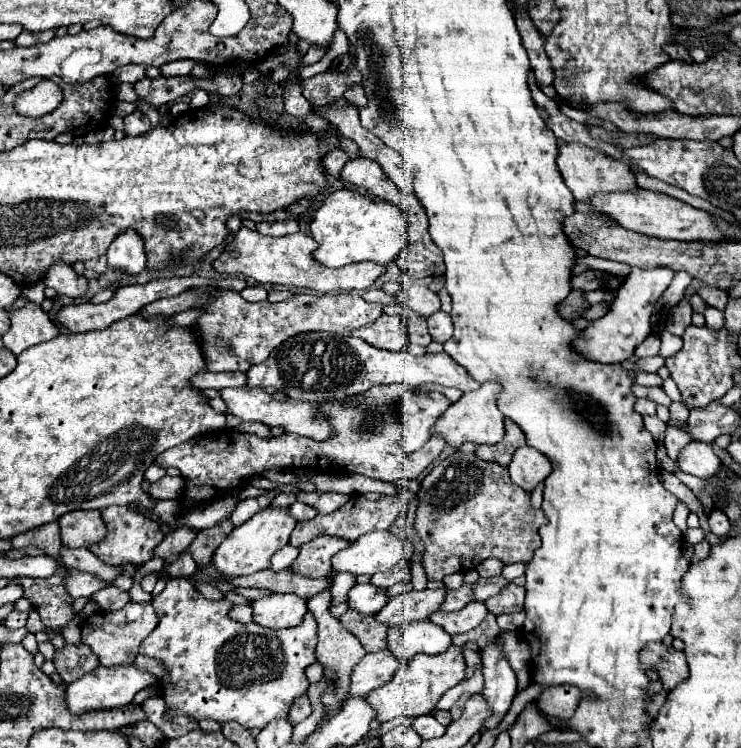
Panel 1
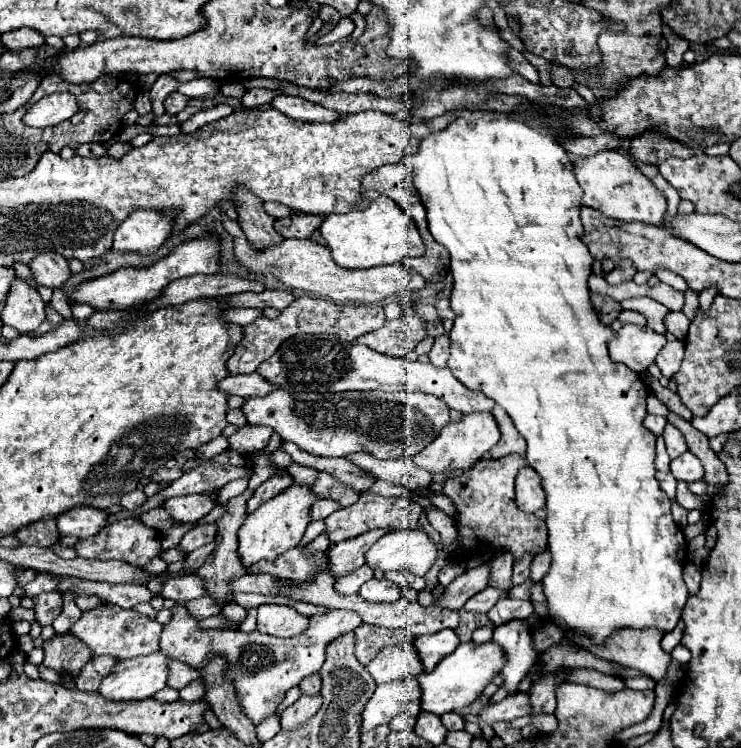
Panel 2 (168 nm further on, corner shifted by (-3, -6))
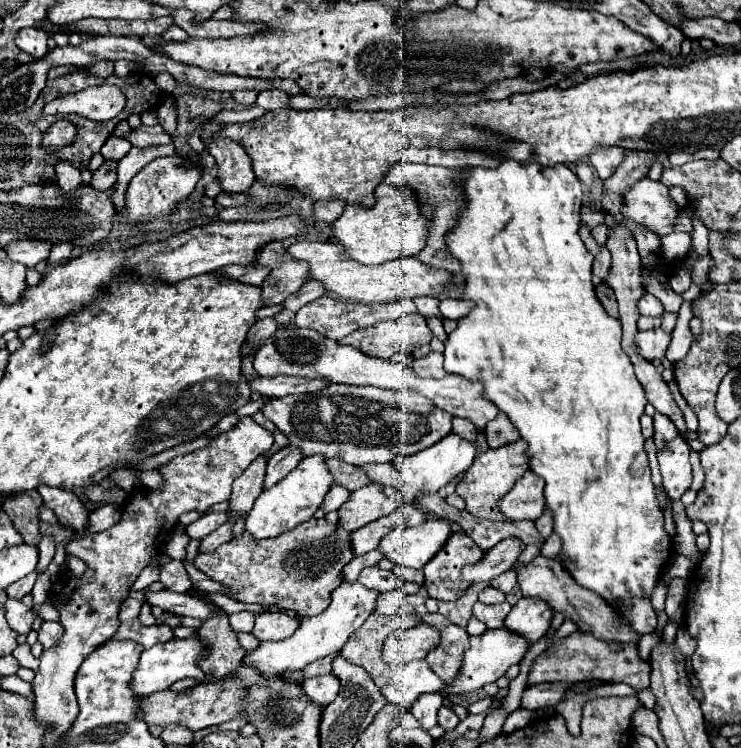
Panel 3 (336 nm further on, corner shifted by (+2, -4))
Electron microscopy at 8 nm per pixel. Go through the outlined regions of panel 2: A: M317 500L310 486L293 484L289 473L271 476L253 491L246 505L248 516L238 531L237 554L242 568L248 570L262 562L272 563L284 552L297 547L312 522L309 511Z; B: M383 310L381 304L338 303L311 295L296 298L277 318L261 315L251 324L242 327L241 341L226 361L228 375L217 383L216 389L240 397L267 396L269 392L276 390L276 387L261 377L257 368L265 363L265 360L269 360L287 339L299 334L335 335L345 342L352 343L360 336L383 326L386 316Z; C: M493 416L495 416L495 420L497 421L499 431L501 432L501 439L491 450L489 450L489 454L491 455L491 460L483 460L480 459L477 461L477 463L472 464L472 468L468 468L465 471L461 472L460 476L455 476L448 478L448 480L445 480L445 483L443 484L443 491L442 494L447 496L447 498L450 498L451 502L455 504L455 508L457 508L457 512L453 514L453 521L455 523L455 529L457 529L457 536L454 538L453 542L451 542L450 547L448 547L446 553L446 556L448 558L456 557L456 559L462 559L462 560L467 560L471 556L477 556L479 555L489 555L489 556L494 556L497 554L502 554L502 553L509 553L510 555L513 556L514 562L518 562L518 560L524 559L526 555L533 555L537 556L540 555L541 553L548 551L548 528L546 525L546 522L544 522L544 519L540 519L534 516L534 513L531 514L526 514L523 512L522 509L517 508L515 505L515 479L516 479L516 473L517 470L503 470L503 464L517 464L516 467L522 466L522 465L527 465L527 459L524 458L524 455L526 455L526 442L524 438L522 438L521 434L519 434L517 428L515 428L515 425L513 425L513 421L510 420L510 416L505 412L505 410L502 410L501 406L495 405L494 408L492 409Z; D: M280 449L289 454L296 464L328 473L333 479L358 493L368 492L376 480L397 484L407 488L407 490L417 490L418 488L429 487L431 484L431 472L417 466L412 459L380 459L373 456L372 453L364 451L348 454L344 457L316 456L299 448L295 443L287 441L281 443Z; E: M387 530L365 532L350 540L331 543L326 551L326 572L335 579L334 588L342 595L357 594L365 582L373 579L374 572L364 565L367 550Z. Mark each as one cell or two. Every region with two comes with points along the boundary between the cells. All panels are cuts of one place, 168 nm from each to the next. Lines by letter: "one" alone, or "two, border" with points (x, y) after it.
A: two, border (292, 485), (289, 485), (280, 494), (261, 503), (248, 515)
B: two, border (256, 371), (242, 374), (228, 375)
C: two, border (523, 456), (520, 454), (510, 454), (492, 459)
D: two, border (343, 457), (352, 461), (376, 479)
E: two, border (364, 565), (354, 569), (347, 575), (342, 575), (335, 579)

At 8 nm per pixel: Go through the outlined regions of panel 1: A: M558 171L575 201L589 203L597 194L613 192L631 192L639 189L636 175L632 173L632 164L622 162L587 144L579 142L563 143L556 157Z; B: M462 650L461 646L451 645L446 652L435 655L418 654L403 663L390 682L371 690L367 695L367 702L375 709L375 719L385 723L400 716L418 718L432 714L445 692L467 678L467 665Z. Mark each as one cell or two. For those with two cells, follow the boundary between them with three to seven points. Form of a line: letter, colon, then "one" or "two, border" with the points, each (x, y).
A: one
B: one

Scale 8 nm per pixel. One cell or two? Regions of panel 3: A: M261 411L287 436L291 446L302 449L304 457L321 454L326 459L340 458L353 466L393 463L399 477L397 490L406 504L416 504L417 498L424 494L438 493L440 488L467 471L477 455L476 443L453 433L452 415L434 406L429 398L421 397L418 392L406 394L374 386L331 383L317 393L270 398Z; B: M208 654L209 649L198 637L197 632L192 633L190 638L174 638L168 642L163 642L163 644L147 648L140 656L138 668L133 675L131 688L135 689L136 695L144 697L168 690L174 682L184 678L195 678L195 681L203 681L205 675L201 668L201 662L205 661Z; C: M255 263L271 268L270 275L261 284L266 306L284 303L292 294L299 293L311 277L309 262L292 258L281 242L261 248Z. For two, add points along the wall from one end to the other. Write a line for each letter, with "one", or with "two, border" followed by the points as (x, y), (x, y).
A: two, border (453, 433), (449, 433), (434, 444), (418, 452), (399, 455), (392, 462)
B: one
C: one

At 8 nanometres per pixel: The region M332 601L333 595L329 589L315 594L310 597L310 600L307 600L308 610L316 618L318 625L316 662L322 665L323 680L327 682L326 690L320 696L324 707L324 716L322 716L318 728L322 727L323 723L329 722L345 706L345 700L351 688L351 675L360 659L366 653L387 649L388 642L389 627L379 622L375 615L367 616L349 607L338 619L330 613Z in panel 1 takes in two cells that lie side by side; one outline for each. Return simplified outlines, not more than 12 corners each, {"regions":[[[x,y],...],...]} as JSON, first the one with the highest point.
{"regions":[[[329,589],[307,600],[326,690],[318,728],[345,706],[367,653],[330,613]],[[349,607],[339,619],[365,652],[387,649],[389,627]]]}

